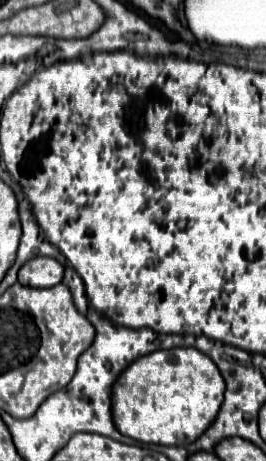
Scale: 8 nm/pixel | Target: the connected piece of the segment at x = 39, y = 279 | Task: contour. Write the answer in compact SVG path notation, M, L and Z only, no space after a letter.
M35 256L19 270L19 282L33 288L51 288L63 280L63 266L55 258Z

